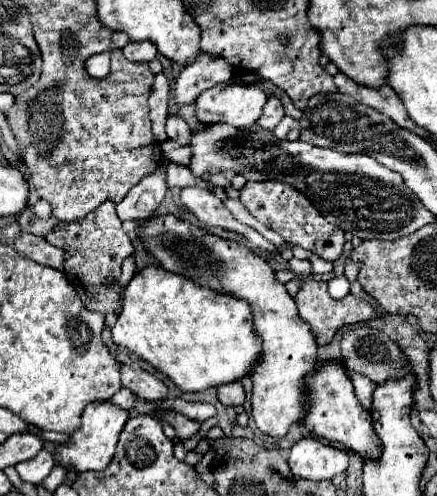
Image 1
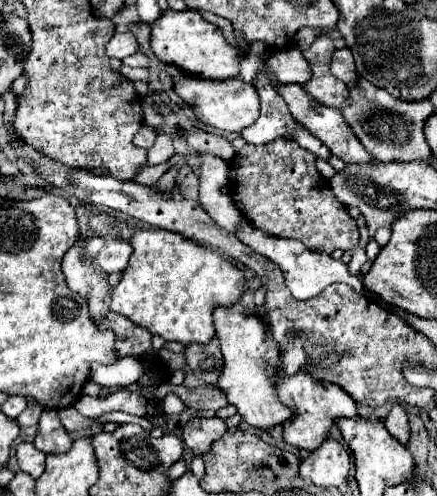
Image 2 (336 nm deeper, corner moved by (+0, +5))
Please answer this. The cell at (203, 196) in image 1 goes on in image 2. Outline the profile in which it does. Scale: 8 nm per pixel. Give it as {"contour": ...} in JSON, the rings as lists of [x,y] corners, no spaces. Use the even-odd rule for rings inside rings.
{"contour":[[[243,219],[237,225],[235,235],[245,245],[249,245],[253,251],[257,251],[259,255],[263,255],[263,257],[271,259],[273,263],[277,263],[279,269],[283,271],[283,277],[285,277],[285,283],[287,283],[289,291],[293,293],[293,297],[297,297],[301,301],[305,301],[309,297],[317,297],[317,293],[321,293],[327,285],[333,285],[333,283],[347,283],[355,291],[363,291],[361,279],[357,275],[351,275],[349,269],[347,269],[347,265],[343,261],[335,261],[331,255],[311,251],[301,241],[283,239],[283,237],[279,239],[279,237],[273,237],[273,235],[265,235],[265,233],[261,233],[261,229],[257,229],[255,225],[251,225],[247,219]]]}

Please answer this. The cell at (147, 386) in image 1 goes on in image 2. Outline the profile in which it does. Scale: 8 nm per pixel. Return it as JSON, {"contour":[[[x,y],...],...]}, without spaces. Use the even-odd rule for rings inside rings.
{"contour":[[[191,417],[187,421],[187,425],[183,427],[183,441],[195,455],[201,455],[225,431],[227,431],[227,427],[225,427],[223,419],[219,419],[219,417],[213,417],[213,419]]]}

